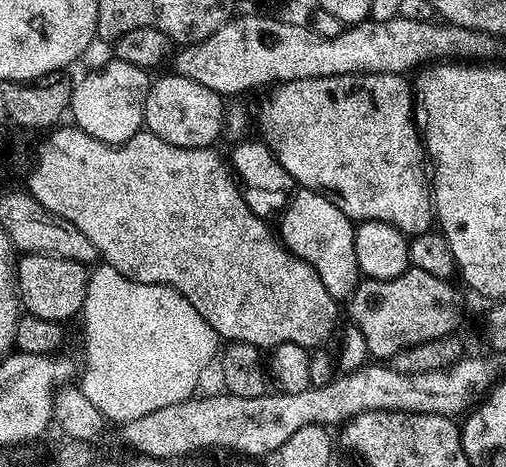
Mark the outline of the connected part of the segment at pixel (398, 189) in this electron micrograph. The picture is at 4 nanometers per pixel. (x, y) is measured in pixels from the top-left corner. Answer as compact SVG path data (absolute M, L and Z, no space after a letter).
M362 72L354 76L327 76L326 78L302 78L294 82L277 84L267 93L268 101L260 108L260 132L262 140L270 151L277 156L277 161L282 164L292 175L293 181L300 188L309 188L311 192L320 192L342 214L346 214L354 222L362 220L377 220L386 222L396 227L399 232L411 238L420 236L429 231L434 224L434 205L430 191L430 176L424 173L426 168L426 149L422 143L422 132L416 123L414 115L414 88L408 80L409 77L395 72Z

